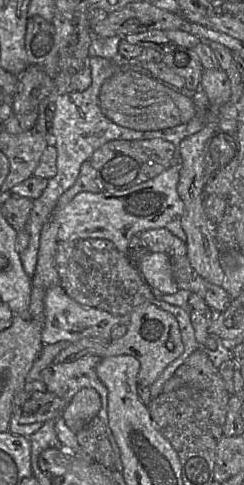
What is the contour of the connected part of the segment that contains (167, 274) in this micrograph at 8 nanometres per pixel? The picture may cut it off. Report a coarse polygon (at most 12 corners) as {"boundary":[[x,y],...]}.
{"boundary":[[148,253],[136,264],[159,295],[180,289],[167,253]]}

